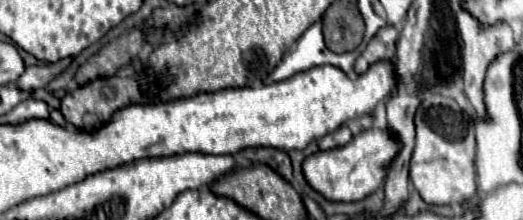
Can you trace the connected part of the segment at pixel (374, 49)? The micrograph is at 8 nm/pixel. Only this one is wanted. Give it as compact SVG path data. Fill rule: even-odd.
M393 27L381 29L367 45L367 49L359 55L355 61L355 73L363 75L373 63L379 61L391 61L395 57L395 41L397 41L397 31Z

